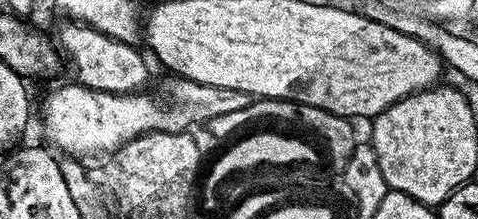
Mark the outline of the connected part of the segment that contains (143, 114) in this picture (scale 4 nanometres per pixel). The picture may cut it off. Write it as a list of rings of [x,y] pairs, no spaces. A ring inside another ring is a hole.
[[[179,77],[169,78],[169,83],[157,95],[147,95],[147,90],[133,91],[130,95],[115,95],[105,91],[92,91],[88,87],[71,85],[52,91],[44,99],[40,107],[40,123],[44,126],[44,135],[53,143],[57,152],[68,157],[85,157],[84,155],[100,155],[117,151],[123,143],[137,139],[151,131],[188,131],[191,123],[207,124],[214,117],[225,116],[226,113],[240,112],[254,101],[254,97],[242,90],[225,89],[222,86],[202,85],[198,81],[190,81]]]

